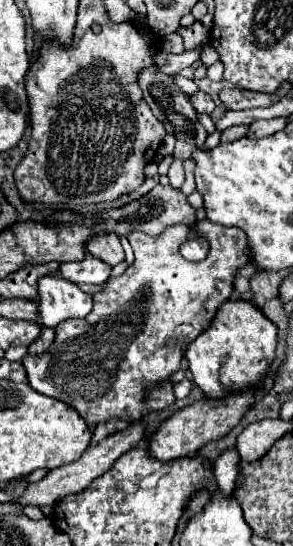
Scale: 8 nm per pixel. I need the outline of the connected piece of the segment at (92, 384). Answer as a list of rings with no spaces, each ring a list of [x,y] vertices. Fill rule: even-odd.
[[[202,220],[196,224],[200,238],[206,238],[210,242],[208,256],[200,262],[186,260],[180,254],[180,246],[188,240],[188,228],[190,226],[176,224],[174,228],[166,228],[166,232],[158,236],[146,236],[142,232],[134,232],[128,236],[136,260],[120,278],[108,280],[106,288],[94,294],[94,308],[90,316],[58,324],[54,344],[42,356],[28,354],[22,360],[28,372],[28,384],[36,392],[64,400],[92,426],[98,422],[106,422],[108,418],[124,418],[126,422],[134,422],[144,418],[152,410],[168,408],[176,400],[172,394],[172,384],[164,380],[172,372],[182,368],[182,356],[188,338],[176,338],[174,330],[180,324],[188,324],[194,328],[194,334],[202,334],[210,326],[218,306],[230,298],[236,272],[250,262],[246,232],[240,228],[224,228],[220,224],[212,224],[210,220]],[[170,344],[178,344],[180,352],[156,352],[158,348]],[[144,392],[150,392],[148,400],[144,400]]]

